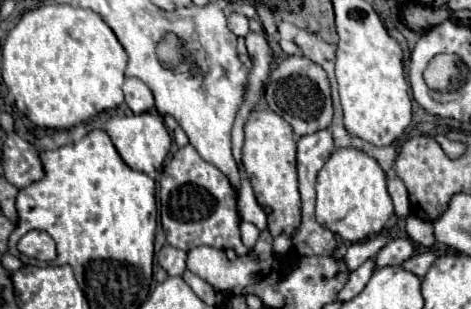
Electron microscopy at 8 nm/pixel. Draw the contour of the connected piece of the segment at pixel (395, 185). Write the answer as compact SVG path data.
M387 175L387 189L393 201L393 211L397 217L405 219L411 211L409 211L409 195L405 185L401 183L401 179L397 179L397 175Z

